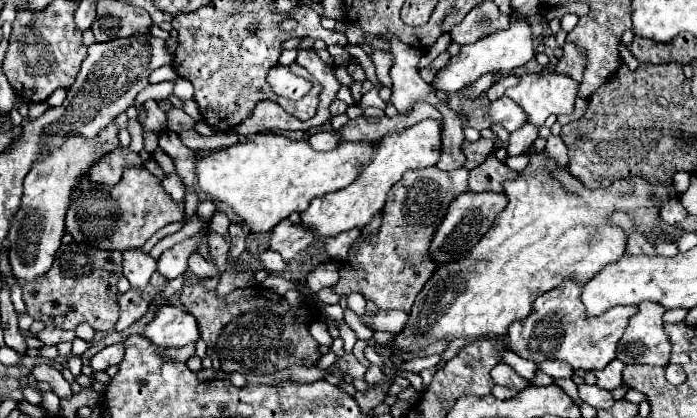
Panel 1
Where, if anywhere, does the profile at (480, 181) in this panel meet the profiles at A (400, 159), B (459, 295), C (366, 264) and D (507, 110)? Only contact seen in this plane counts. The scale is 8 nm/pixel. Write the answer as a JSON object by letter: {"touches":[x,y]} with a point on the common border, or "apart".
{"A":"apart","B":{"touches":[507,180]},"C":{"touches":[467,179]},"D":"apart"}

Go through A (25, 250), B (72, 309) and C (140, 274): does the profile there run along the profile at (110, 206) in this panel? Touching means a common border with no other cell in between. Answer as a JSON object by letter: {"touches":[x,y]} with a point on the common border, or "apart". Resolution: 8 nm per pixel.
{"A":{"touches":[71,202]},"B":{"touches":[96,246]},"C":{"touches":[131,248]}}

